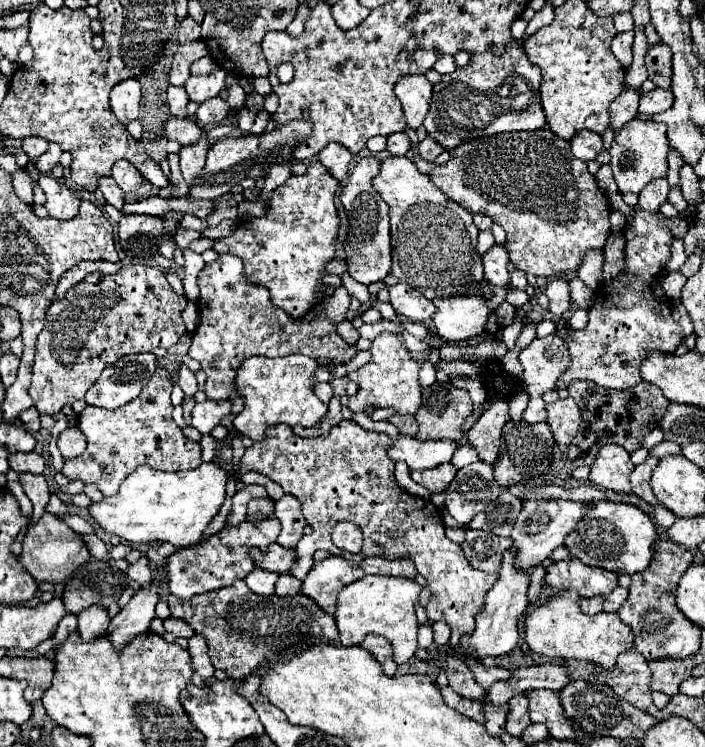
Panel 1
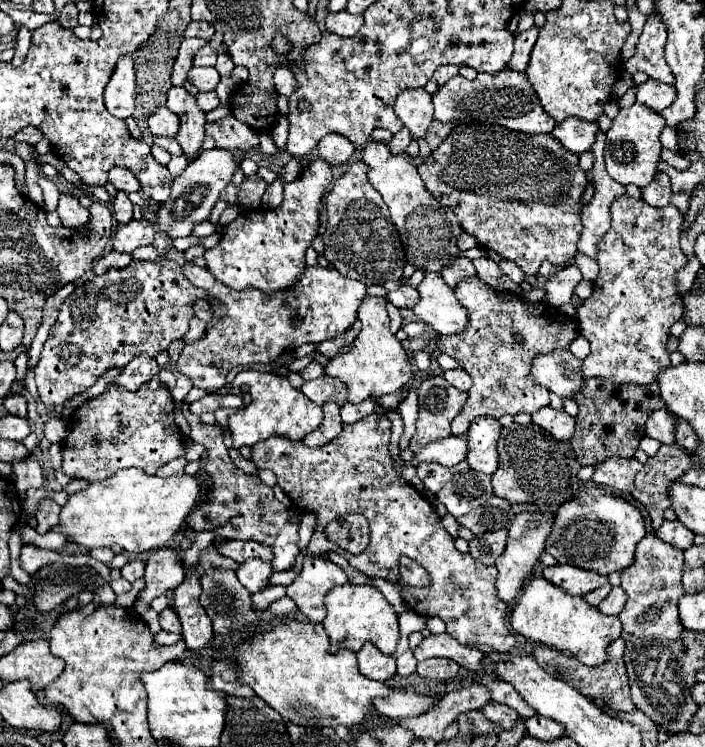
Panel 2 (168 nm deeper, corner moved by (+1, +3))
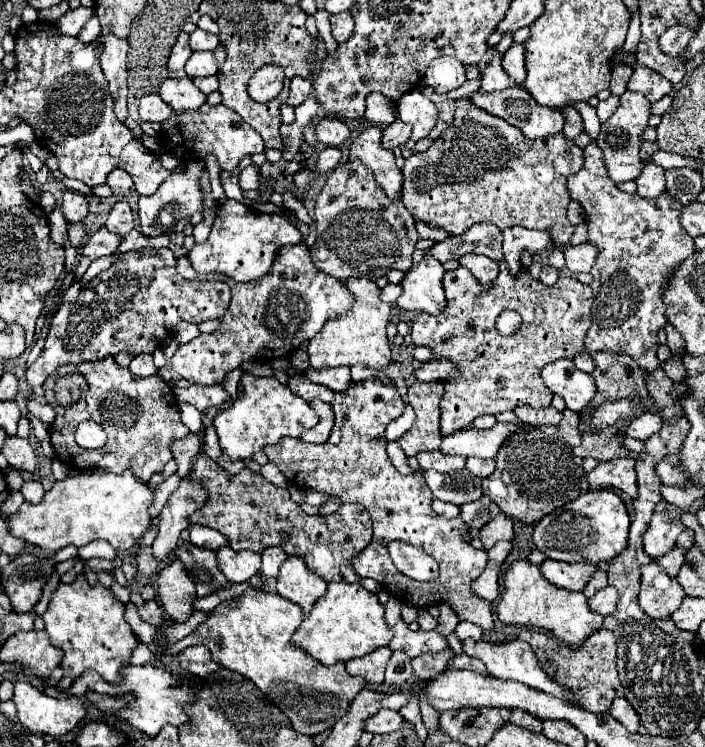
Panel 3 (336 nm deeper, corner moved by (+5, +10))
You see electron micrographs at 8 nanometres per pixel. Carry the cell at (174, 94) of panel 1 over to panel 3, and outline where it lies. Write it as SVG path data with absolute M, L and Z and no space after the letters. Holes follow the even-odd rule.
M180 78L180 80L164 80L164 84L158 90L160 98L170 104L176 112L184 110L196 110L206 102L204 92L192 84L192 78Z

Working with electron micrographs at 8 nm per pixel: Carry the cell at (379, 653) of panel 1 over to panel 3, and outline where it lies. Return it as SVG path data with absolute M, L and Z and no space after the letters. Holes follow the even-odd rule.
M378 648L376 652L370 652L362 658L354 658L350 662L346 662L346 670L352 676L362 676L366 682L374 682L374 684L382 684L384 682L384 670L390 662L392 650L390 648Z

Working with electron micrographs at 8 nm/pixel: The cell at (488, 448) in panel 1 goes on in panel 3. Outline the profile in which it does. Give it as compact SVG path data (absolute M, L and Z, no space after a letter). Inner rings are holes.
M468 458L466 462L466 468L478 476L478 478L488 478L494 468L496 468L496 460L482 460L482 458Z

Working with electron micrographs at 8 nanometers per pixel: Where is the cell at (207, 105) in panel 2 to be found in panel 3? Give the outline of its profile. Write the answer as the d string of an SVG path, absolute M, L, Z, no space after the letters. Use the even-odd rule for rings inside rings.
M208 76L208 78L194 78L194 84L196 84L204 94L210 94L210 92L218 90L218 78L216 78L216 76Z

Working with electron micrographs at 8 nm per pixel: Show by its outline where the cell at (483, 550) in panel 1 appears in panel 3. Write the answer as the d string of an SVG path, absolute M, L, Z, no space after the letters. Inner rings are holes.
M498 514L494 516L482 530L480 530L480 540L484 544L486 550L490 550L496 542L500 540L512 540L514 532L512 532L512 518L506 514Z

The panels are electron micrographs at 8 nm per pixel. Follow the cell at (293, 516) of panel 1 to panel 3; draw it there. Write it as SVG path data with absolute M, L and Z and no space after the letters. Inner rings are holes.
M272 546L272 548L266 548L262 552L262 566L260 566L260 572L264 576L270 576L270 578L278 578L278 568L280 564L286 560L288 556L284 554L282 548L278 546Z

